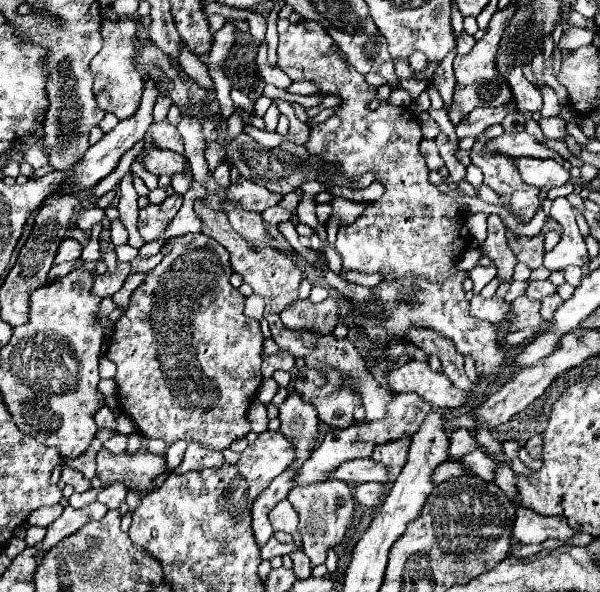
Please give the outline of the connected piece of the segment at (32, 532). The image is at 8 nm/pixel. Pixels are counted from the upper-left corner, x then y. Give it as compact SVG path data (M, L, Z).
M28 527L24 541L26 541L30 547L34 547L34 545L38 545L38 543L42 541L44 535L46 535L46 529L44 529L44 527Z

